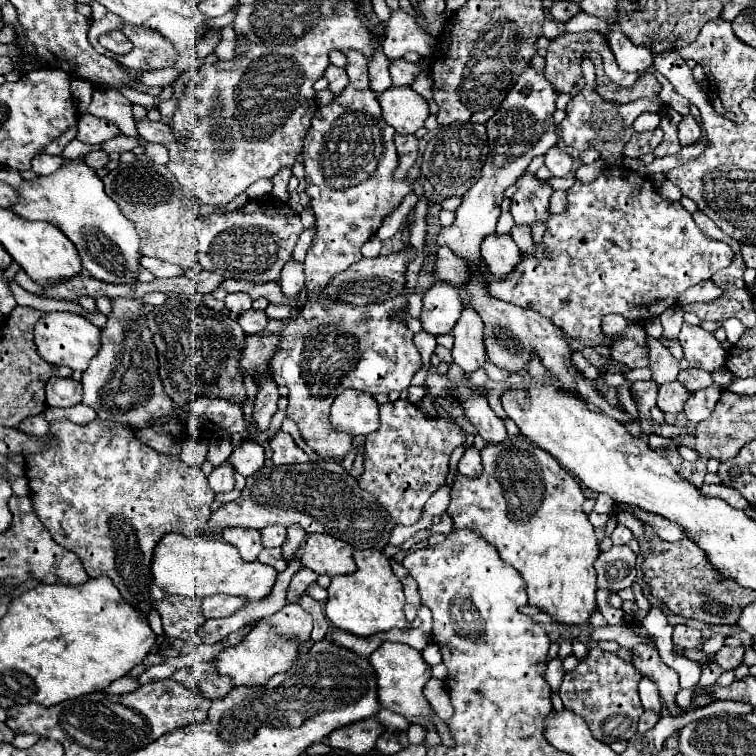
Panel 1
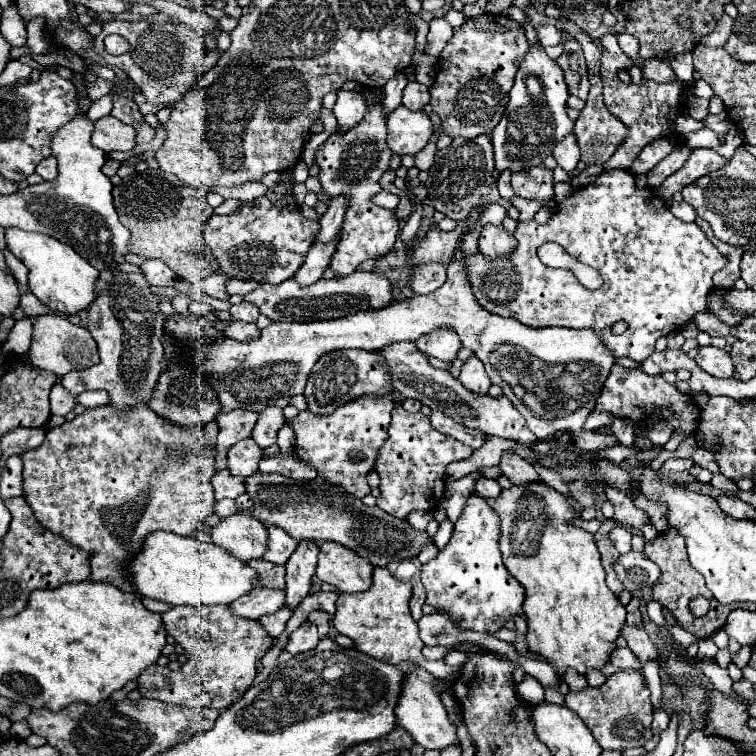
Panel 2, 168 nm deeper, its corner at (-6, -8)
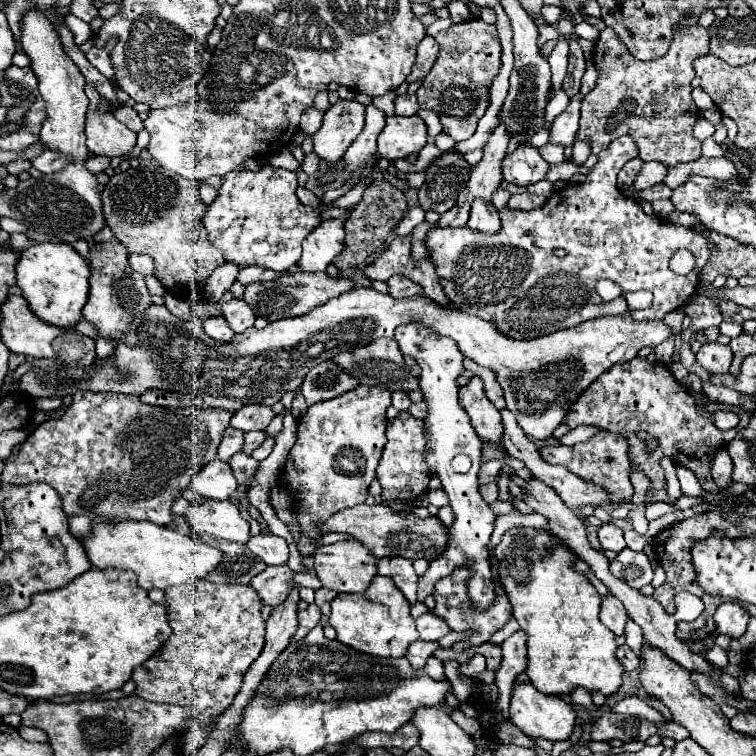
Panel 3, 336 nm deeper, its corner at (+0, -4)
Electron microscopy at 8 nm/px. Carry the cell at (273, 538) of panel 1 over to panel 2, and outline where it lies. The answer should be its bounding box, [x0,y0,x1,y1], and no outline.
[263,527,297,565]

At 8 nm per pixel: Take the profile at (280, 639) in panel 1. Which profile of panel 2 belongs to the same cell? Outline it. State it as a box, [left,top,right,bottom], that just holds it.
[285,621,319,655]

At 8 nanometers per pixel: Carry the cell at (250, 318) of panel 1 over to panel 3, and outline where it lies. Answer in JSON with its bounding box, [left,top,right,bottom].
[203,317,233,343]

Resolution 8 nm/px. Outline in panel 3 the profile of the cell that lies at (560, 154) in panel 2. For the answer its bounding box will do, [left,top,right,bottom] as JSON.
[549,93,583,147]

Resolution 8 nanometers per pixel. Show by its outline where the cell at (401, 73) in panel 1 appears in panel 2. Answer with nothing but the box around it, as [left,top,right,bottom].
[403,81,429,109]

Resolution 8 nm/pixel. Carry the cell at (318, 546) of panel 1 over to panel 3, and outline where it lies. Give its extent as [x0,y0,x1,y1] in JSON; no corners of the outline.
[313,539,377,593]

